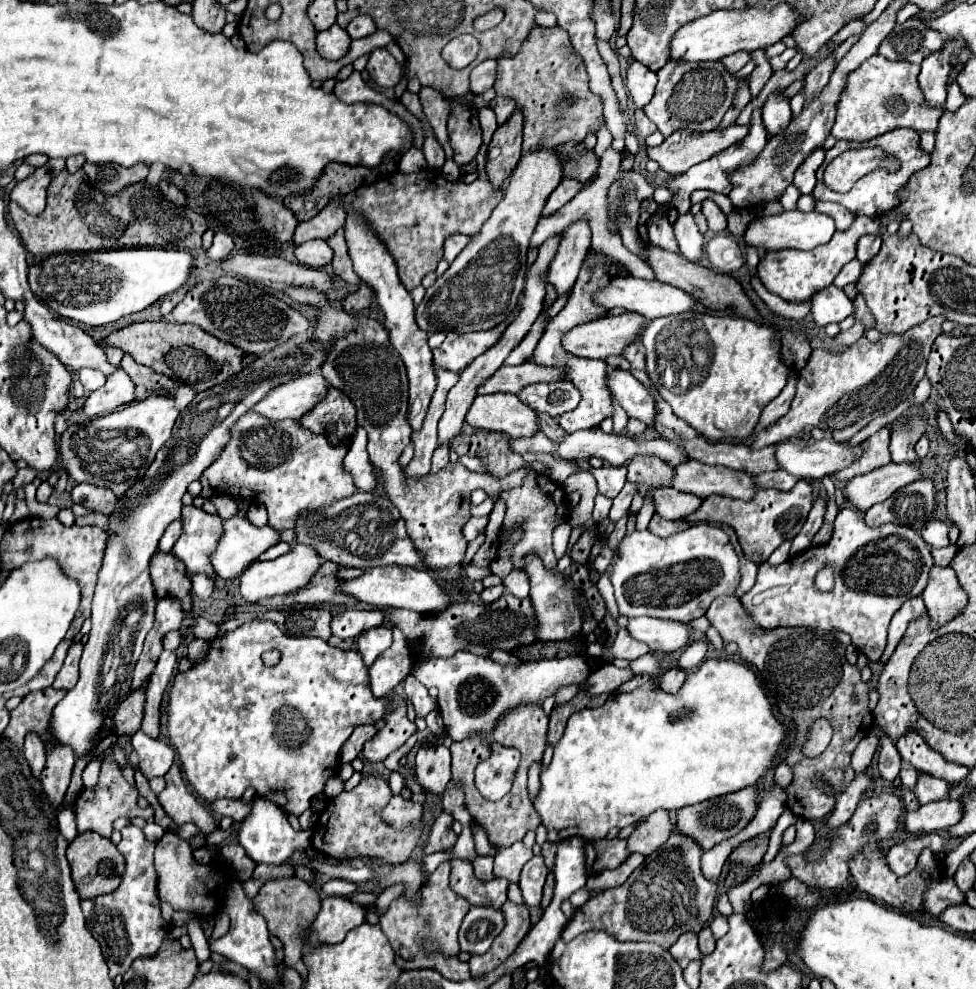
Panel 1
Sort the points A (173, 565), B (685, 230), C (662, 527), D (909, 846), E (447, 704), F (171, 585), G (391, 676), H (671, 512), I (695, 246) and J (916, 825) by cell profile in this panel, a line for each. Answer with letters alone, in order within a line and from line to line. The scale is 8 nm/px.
A F
B I
C
D
E
G
H
J

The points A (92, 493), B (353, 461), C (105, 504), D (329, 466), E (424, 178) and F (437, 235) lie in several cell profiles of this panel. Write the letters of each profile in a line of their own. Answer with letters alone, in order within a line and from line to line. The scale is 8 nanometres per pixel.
A C
B
D
E F

